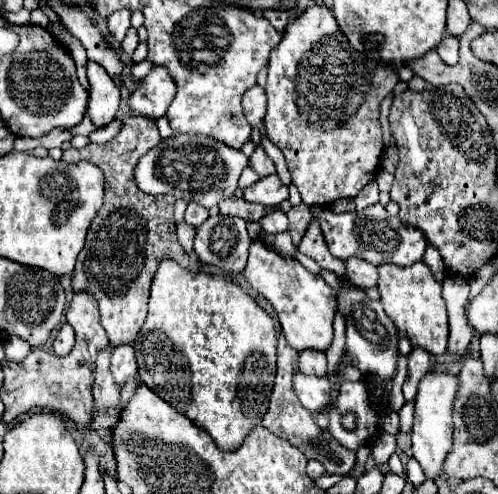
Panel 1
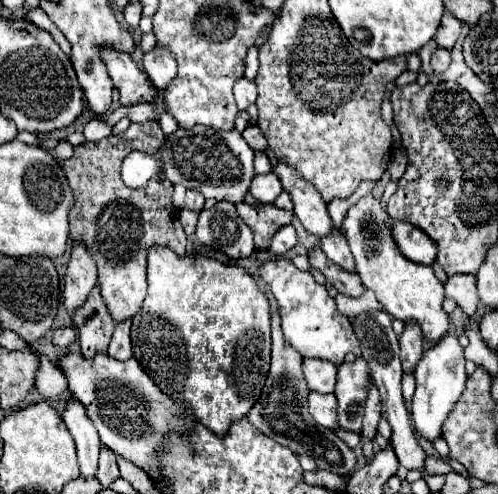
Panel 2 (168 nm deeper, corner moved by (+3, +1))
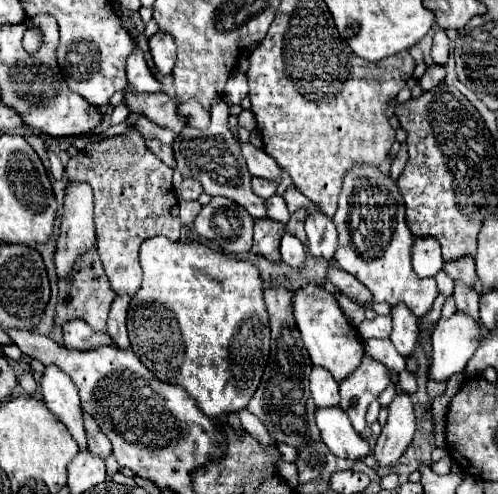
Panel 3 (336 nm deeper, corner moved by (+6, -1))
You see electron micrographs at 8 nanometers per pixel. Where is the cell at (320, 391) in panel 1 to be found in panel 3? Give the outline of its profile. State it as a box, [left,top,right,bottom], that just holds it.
[316,408,370,460]

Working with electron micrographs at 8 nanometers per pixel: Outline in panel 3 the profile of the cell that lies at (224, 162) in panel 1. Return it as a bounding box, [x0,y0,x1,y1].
[172,100,266,218]

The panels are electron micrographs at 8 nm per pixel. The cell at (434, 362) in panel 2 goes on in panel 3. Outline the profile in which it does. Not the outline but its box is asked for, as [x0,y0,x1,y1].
[430,312,482,382]

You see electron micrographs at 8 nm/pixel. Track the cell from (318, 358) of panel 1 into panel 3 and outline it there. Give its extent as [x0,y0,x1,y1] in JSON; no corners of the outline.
[310,366,340,408]

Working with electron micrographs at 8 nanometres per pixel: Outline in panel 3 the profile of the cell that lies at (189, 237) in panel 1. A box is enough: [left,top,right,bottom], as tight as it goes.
[180,200,200,226]

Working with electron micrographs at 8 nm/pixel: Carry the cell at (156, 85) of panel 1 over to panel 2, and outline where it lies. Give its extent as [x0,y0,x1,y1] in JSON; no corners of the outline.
[143,48,177,92]

